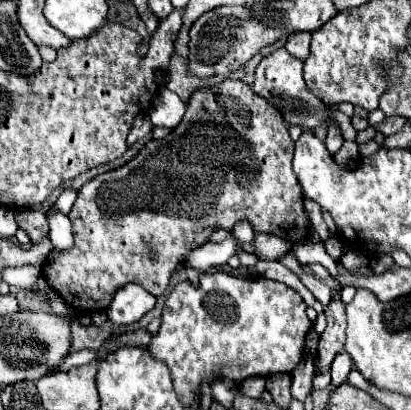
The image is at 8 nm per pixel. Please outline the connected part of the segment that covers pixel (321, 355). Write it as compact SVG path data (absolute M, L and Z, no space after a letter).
M341 287L331 291L331 301L325 305L327 315L327 329L319 339L319 353L317 353L317 371L329 371L333 357L345 345L345 303L341 301Z

